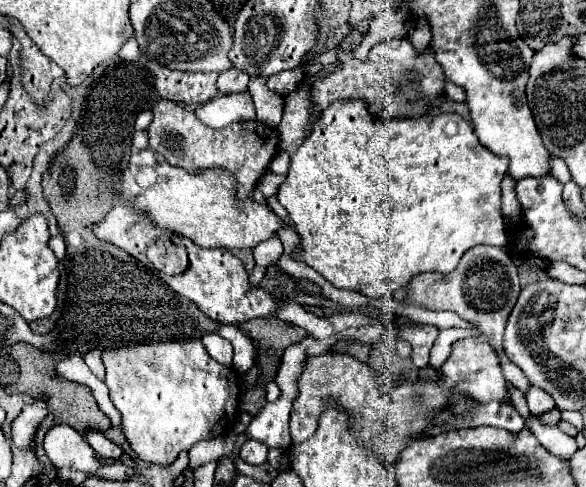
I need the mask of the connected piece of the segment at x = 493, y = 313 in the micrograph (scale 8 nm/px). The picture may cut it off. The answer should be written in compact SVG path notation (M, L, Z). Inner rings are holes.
M476 246L470 248L458 268L450 274L436 274L436 272L424 272L416 276L410 282L408 300L424 304L428 310L450 310L460 314L466 320L472 320L478 324L480 332L488 334L492 340L492 346L500 352L502 348L502 336L506 330L508 316L518 300L520 294L520 278L518 278L518 266L512 264L512 258L496 246Z

